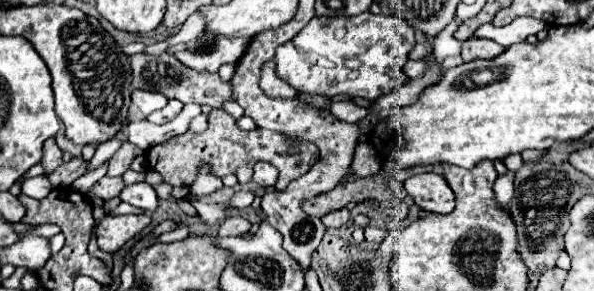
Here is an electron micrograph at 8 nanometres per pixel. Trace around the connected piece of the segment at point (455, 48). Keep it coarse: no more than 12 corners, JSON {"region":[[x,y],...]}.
{"region":[[453,19],[435,37],[435,57],[459,55],[461,43],[453,37],[461,19]]}

